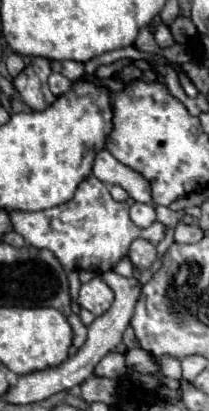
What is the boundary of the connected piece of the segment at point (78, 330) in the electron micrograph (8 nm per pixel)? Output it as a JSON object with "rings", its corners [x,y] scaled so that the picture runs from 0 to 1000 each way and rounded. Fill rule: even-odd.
{"rings":[[[349,762],[349,776],[330,776],[340,796],[349,796],[349,839],[359,844],[388,844],[407,835],[407,820],[416,820],[416,800],[397,796],[397,786],[378,781],[378,771]]]}

